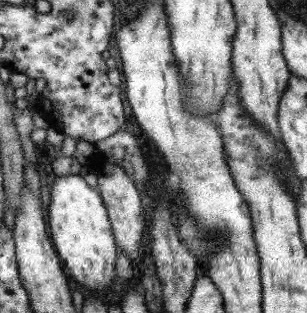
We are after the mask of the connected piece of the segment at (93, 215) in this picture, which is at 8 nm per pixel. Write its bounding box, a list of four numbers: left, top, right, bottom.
[48,174,116,295]

